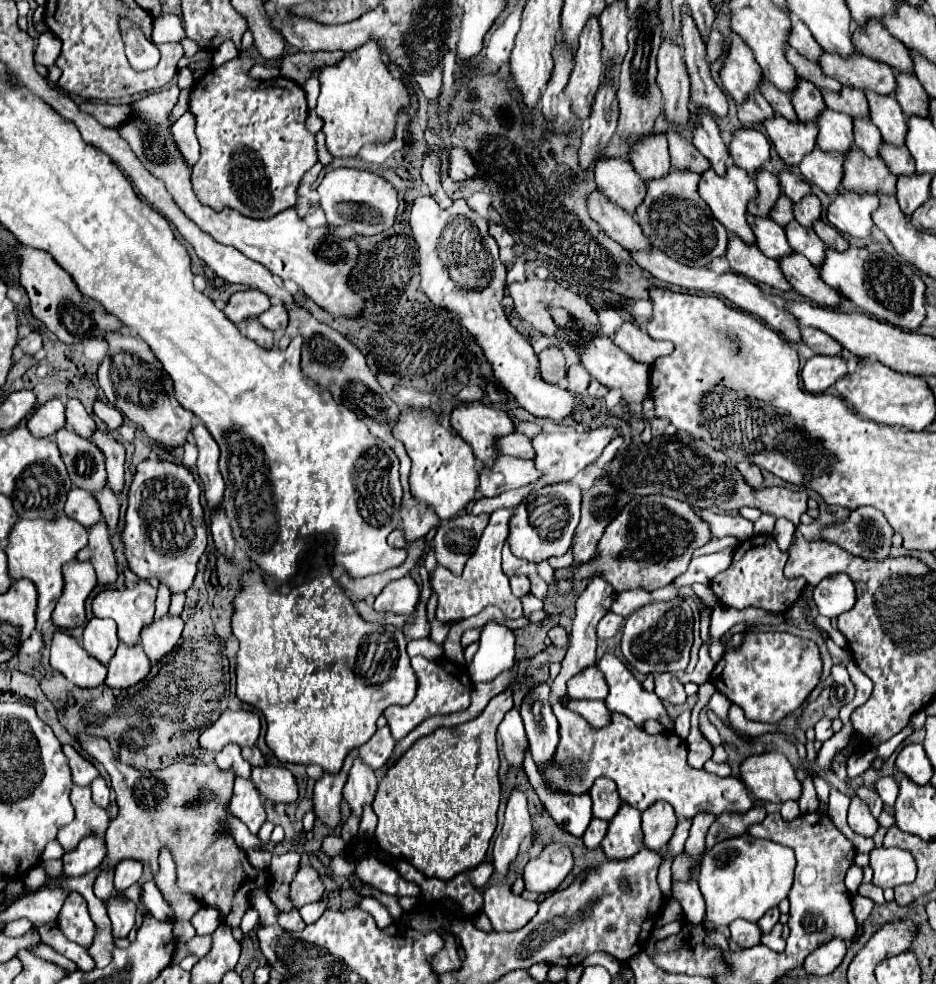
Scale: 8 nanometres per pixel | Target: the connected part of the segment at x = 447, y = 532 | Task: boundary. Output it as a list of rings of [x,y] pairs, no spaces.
[[[462,514],[450,520],[442,520],[434,536],[434,552],[438,564],[446,566],[452,574],[460,574],[466,566],[466,560],[474,554],[488,518],[488,514]]]

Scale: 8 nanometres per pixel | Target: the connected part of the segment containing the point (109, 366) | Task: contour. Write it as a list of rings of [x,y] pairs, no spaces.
[[[106,332],[104,338],[108,342],[108,354],[98,368],[98,382],[108,402],[116,406],[116,410],[120,410],[134,424],[142,426],[152,440],[170,448],[182,446],[186,442],[188,432],[194,426],[192,424],[194,414],[182,408],[180,402],[176,400],[172,380],[164,372],[160,360],[152,354],[144,340],[132,334]]]

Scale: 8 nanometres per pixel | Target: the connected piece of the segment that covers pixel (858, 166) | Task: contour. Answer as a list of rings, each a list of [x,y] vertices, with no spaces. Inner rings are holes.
[[[852,146],[844,154],[844,174],[842,188],[844,190],[870,190],[872,194],[896,192],[896,176],[888,170],[880,156],[870,158],[858,146]]]

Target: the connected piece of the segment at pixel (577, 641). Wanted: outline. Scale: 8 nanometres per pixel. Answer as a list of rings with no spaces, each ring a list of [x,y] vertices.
[[[602,578],[590,580],[590,584],[586,586],[586,590],[580,594],[580,598],[576,602],[576,616],[574,616],[572,634],[570,634],[570,646],[568,646],[566,658],[562,660],[562,670],[560,670],[558,678],[550,682],[550,688],[552,688],[550,698],[552,698],[552,702],[556,702],[560,696],[566,694],[566,682],[568,682],[568,678],[572,678],[580,670],[584,670],[586,666],[592,666],[596,662],[596,626],[598,626],[600,618],[606,612],[610,612],[610,604],[612,604],[614,596],[616,596],[616,592],[612,590],[612,586],[608,586],[608,582],[604,582]]]

